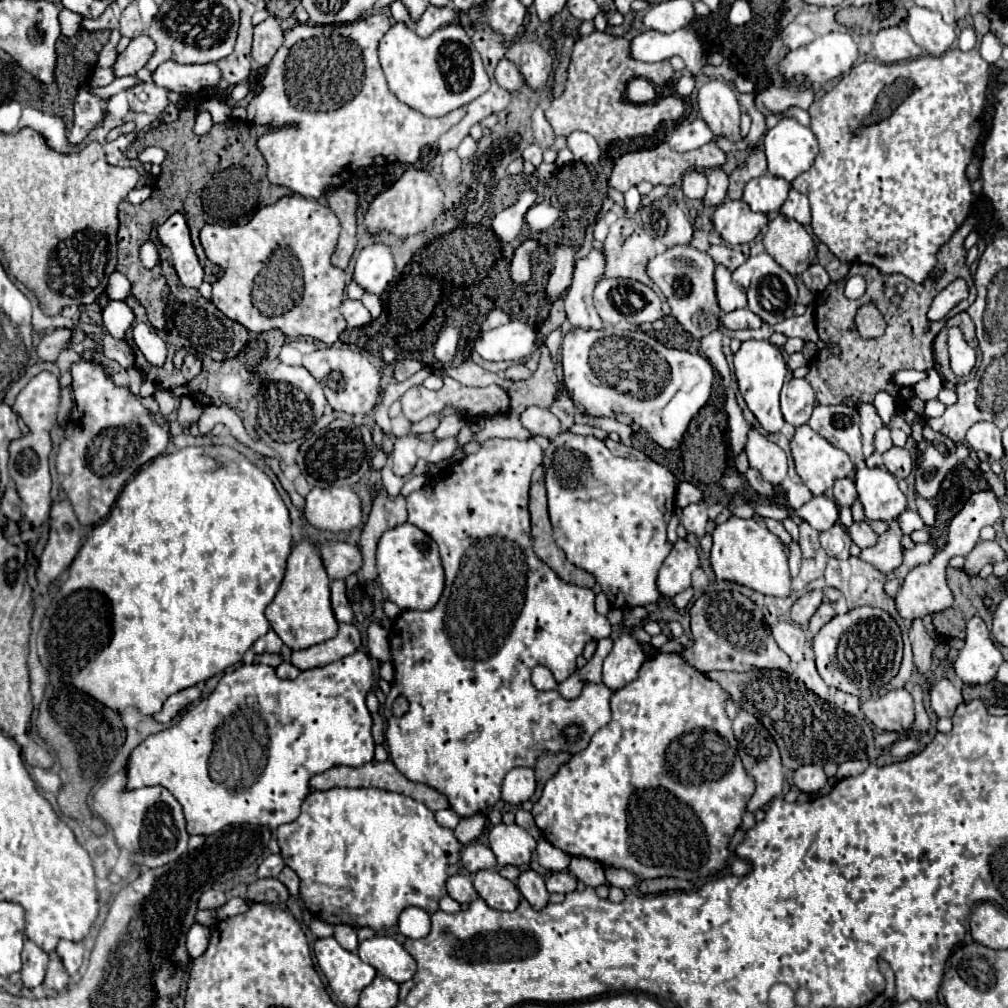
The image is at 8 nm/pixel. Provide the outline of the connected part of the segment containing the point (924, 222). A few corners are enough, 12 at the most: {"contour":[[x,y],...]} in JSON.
{"contour":[[978,50],[856,64],[792,180],[846,264],[922,284],[970,216]]}

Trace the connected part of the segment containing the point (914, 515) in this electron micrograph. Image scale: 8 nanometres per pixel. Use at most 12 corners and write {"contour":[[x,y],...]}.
{"contour":[[912,510],[898,518],[900,530],[912,534],[924,528],[920,514]]}

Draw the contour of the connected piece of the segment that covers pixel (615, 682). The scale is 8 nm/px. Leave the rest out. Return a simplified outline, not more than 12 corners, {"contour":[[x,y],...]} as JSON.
{"contour":[[628,630],[614,638],[604,660],[612,692],[638,676],[646,656]]}

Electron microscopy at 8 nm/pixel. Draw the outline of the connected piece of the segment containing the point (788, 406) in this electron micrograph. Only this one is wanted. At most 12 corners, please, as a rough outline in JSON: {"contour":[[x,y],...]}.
{"contour":[[790,378],[780,394],[784,420],[802,426],[814,410],[814,390]]}

